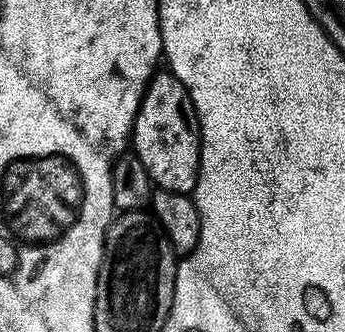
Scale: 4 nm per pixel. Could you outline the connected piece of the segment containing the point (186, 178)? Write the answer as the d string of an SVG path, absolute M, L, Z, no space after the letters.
M170 71L156 72L143 92L143 99L139 102L139 110L135 116L135 125L131 129L130 144L133 146L134 156L145 167L152 186L173 191L174 193L194 194L195 184L199 182L199 120L191 102L189 91Z

